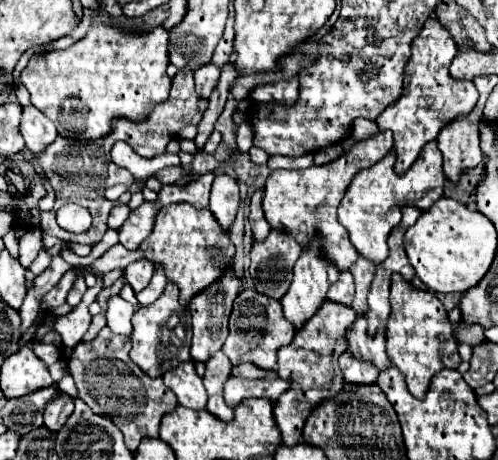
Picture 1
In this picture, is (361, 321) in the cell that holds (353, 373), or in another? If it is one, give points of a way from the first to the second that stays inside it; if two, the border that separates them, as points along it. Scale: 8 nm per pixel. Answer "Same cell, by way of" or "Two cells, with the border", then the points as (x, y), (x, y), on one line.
Two cells, with the border (349, 350), (355, 358), (364, 361), (371, 361), (371, 364), (374, 364), (375, 368), (378, 368), (380, 371)

